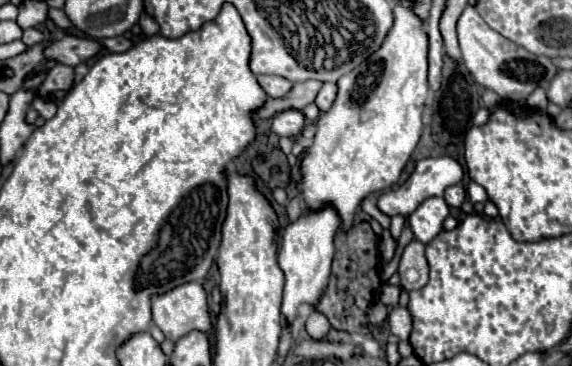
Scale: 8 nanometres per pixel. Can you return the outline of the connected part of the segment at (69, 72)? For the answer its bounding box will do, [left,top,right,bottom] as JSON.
[38,64,74,96]

